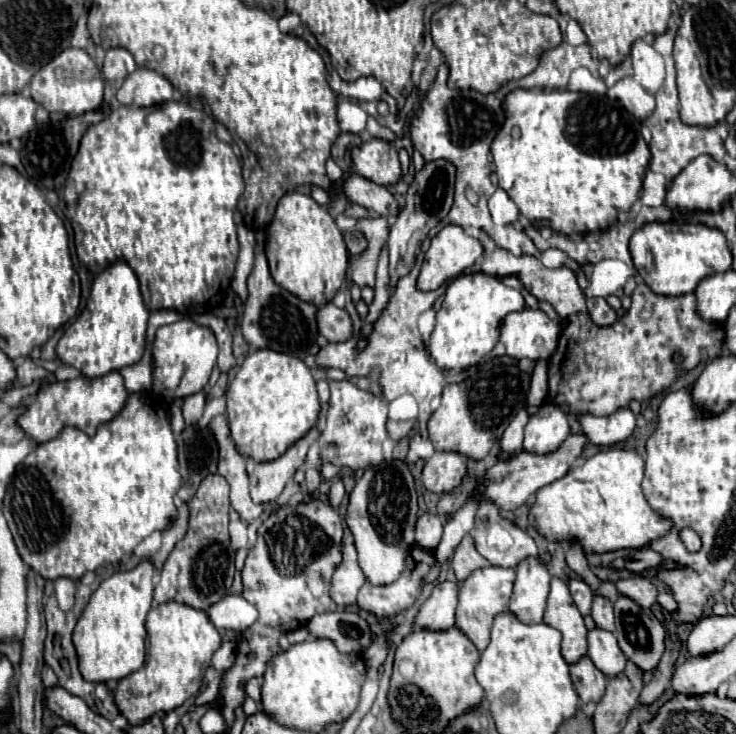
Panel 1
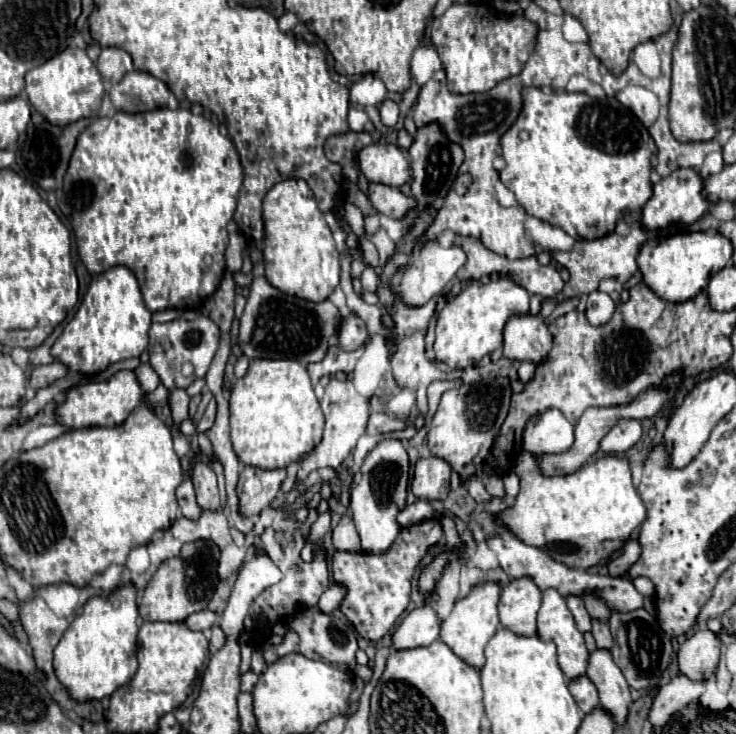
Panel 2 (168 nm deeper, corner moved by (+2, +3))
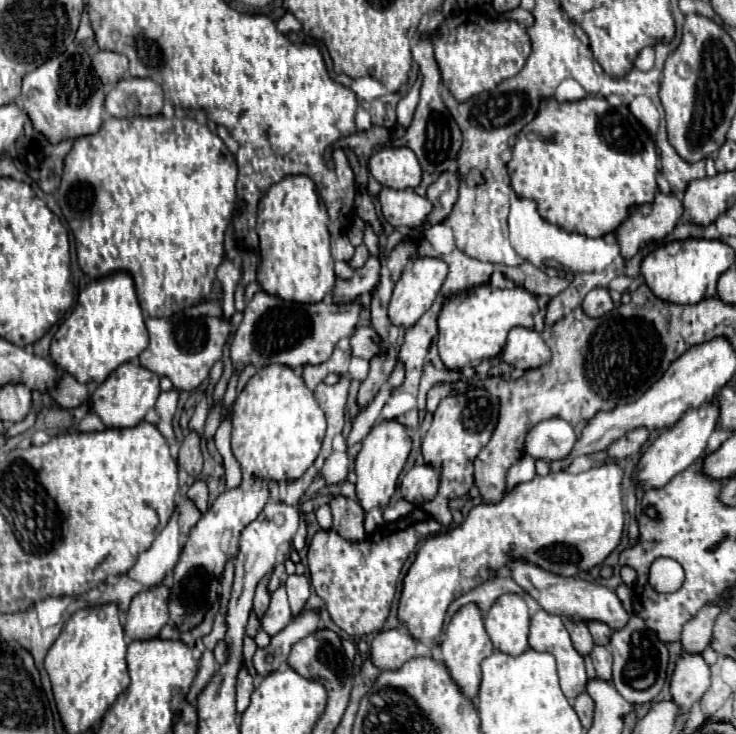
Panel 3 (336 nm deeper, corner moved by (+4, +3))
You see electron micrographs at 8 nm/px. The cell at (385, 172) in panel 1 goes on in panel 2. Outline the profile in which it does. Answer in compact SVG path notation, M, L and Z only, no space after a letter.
M375 142L361 150L359 168L369 182L379 182L387 186L403 186L409 178L409 160L403 156L401 148L387 142Z

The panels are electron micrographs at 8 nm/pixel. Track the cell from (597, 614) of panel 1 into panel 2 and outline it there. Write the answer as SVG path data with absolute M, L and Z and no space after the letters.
M593 620L591 632L593 632L593 636L595 636L597 648L611 648L611 646L613 646L613 636L611 636L611 630L609 630L609 624L607 624L607 622Z

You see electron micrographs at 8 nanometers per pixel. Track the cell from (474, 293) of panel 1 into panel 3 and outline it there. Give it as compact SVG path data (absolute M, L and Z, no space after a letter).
M477 286L461 302L447 302L439 312L439 356L449 370L477 366L483 360L495 358L507 340L507 332L515 326L533 328L537 300L525 288L489 288Z

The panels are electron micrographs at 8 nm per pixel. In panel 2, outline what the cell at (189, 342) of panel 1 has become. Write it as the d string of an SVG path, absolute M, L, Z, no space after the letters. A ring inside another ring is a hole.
M185 312L181 318L165 324L151 324L149 328L149 364L159 374L163 386L167 390L175 388L187 388L193 380L205 378L209 364L217 352L219 346L219 328L217 324L201 316L197 312ZM189 362L193 366L193 374L183 374L183 364Z

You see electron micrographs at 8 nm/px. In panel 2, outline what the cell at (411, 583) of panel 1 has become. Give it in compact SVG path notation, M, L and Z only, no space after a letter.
M427 520L401 528L395 544L385 554L365 552L335 552L333 556L333 578L347 586L347 596L341 602L341 612L353 622L355 630L371 642L381 640L389 628L397 622L411 598L411 578L425 558L431 546L437 546L443 536L439 520Z

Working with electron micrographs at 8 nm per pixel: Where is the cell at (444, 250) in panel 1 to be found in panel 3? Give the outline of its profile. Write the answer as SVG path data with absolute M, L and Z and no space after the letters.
M415 258L401 274L395 290L393 290L393 298L389 302L389 320L391 324L399 326L399 328L411 328L433 304L443 280L447 278L447 264L439 258Z

